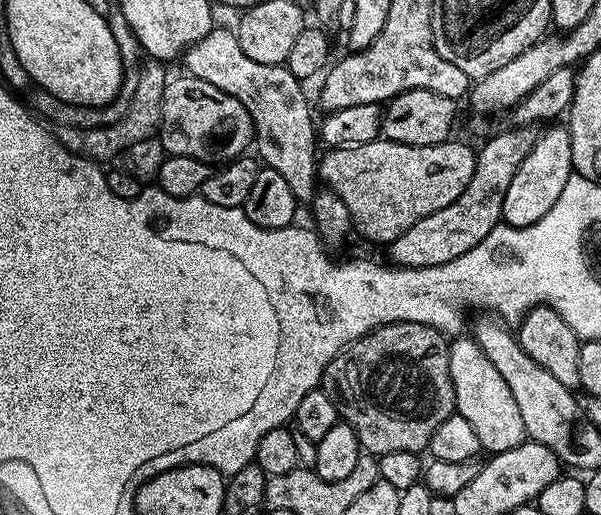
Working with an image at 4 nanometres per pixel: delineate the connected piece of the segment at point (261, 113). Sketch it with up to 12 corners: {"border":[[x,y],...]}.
{"border":[[221,25],[185,74],[236,97],[256,155],[299,201],[316,190],[303,80],[252,61]]}

